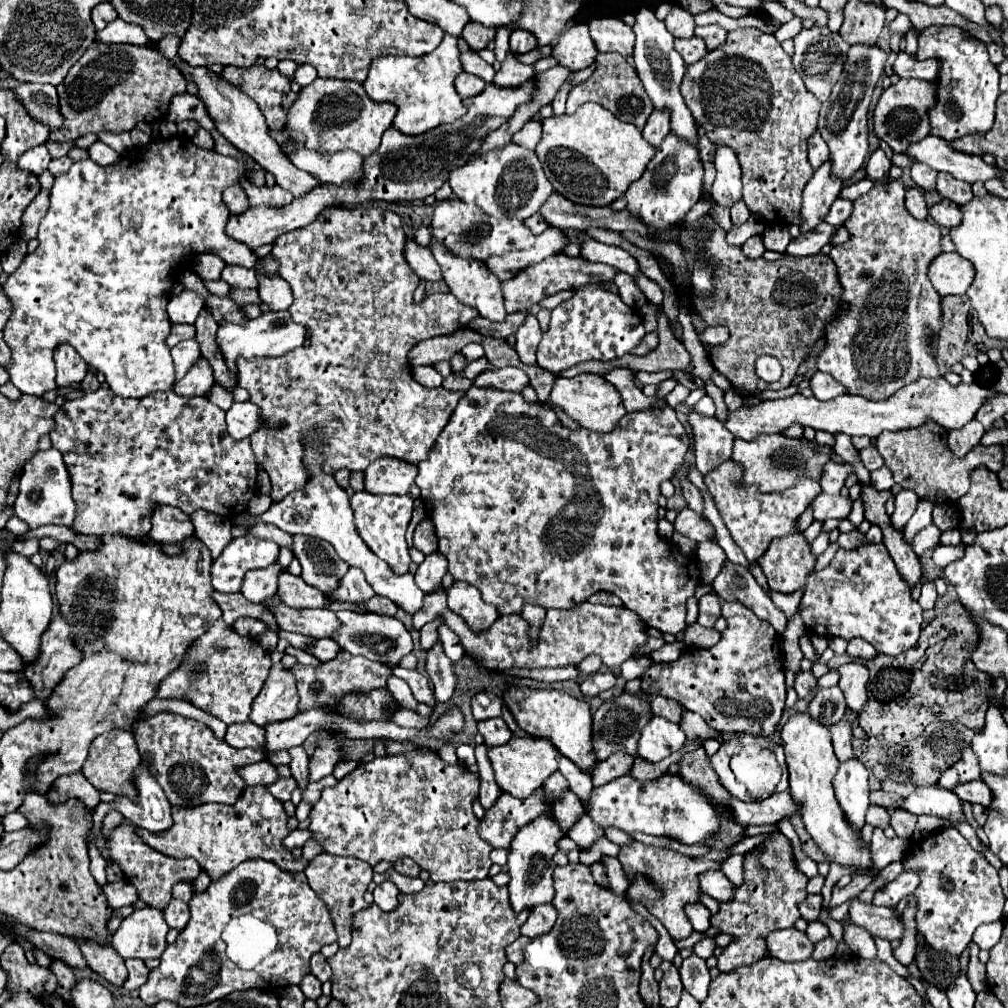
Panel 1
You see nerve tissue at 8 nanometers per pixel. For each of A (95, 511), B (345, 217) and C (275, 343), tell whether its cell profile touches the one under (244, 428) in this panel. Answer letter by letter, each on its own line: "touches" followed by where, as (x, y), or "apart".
A: touches (229, 433)
B: touches (260, 415)
C: apart

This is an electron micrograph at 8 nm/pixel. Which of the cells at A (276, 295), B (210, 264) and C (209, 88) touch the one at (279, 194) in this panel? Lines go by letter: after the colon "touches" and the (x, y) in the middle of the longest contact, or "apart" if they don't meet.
A: apart
B: apart
C: touches (286, 189)

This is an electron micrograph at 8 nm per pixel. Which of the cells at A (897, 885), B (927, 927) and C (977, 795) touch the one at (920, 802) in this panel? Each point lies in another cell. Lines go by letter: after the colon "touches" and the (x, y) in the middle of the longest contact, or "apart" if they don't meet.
A: apart
B: touches (968, 842)
C: touches (957, 795)

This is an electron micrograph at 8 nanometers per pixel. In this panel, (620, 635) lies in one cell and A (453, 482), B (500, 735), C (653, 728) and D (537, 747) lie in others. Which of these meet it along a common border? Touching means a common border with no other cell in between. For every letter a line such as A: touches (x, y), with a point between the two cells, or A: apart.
A: touches (636, 614)
B: apart
C: apart
D: apart

